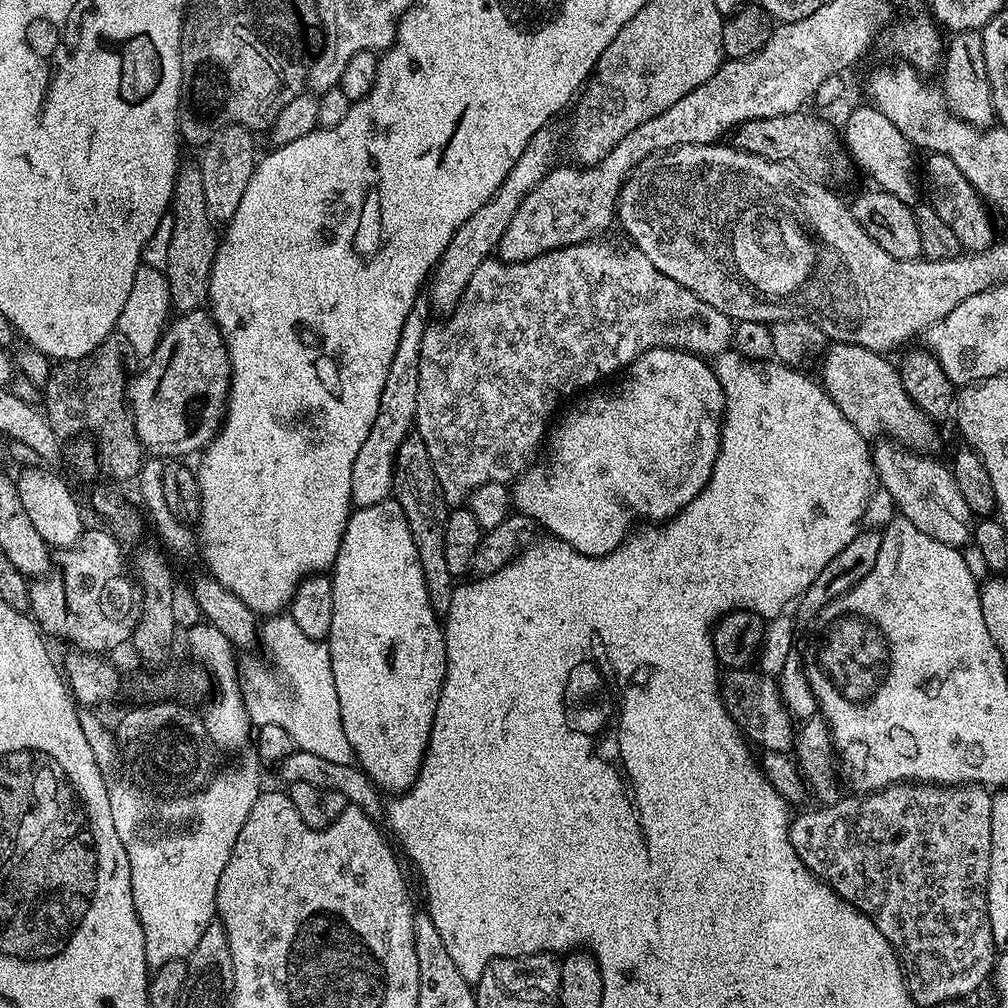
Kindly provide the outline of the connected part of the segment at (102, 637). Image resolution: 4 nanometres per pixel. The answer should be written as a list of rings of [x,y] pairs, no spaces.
[[[89,527],[77,544],[70,548],[59,549],[58,566],[53,567],[45,576],[31,581],[30,615],[36,621],[41,633],[49,637],[57,636],[60,640],[69,640],[73,649],[112,654],[108,652],[122,647],[123,644],[125,647],[132,639],[138,615],[138,592],[134,587],[133,577],[126,571],[126,556],[124,560],[123,554],[120,553],[121,541],[113,536],[111,531],[100,528]]]

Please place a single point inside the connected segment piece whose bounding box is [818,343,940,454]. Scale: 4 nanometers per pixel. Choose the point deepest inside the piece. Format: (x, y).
(868, 389)

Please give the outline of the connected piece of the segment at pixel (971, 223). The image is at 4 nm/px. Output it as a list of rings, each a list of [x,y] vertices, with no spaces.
[[[931,153],[922,166],[922,182],[926,184],[926,200],[938,218],[950,226],[950,230],[958,237],[961,249],[968,252],[984,252],[995,241],[994,228],[990,220],[991,213],[983,200],[970,186],[966,176],[961,173],[948,155]]]

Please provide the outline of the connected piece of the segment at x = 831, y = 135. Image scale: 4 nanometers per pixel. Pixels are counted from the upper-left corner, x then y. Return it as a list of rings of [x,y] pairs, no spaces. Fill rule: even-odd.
[[[801,110],[778,114],[774,118],[751,120],[731,133],[731,143],[743,148],[745,152],[767,160],[783,160],[810,180],[837,186],[836,184],[842,183],[852,170],[854,172],[852,157],[848,155],[841,133],[837,129],[835,132],[822,117],[807,116],[806,113],[807,111]]]

